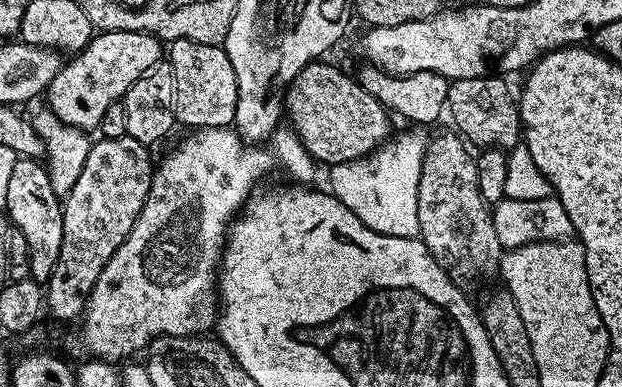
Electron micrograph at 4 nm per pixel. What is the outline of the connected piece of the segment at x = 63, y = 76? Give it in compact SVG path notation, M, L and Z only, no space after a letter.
M99 32L91 41L74 55L72 62L64 61L60 65L57 76L47 86L45 91L46 105L58 116L62 122L78 130L94 131L101 124L101 116L105 116L109 104L120 101L132 84L140 78L146 70L152 70L159 65L165 50L160 39L151 34L141 32Z

